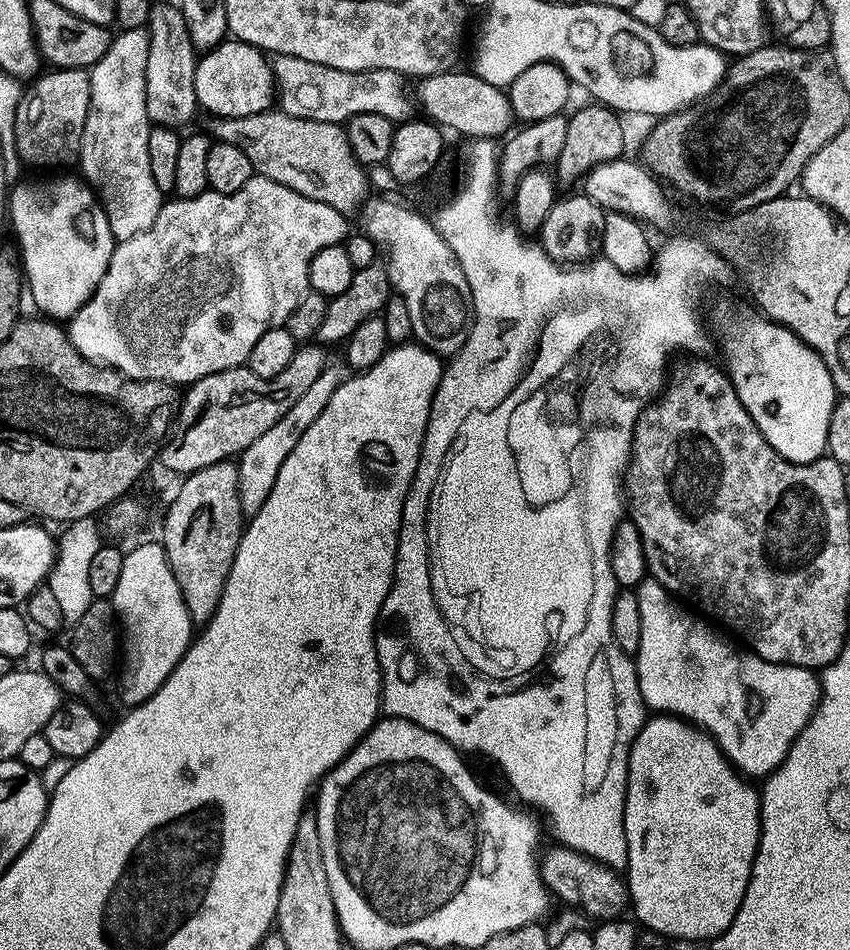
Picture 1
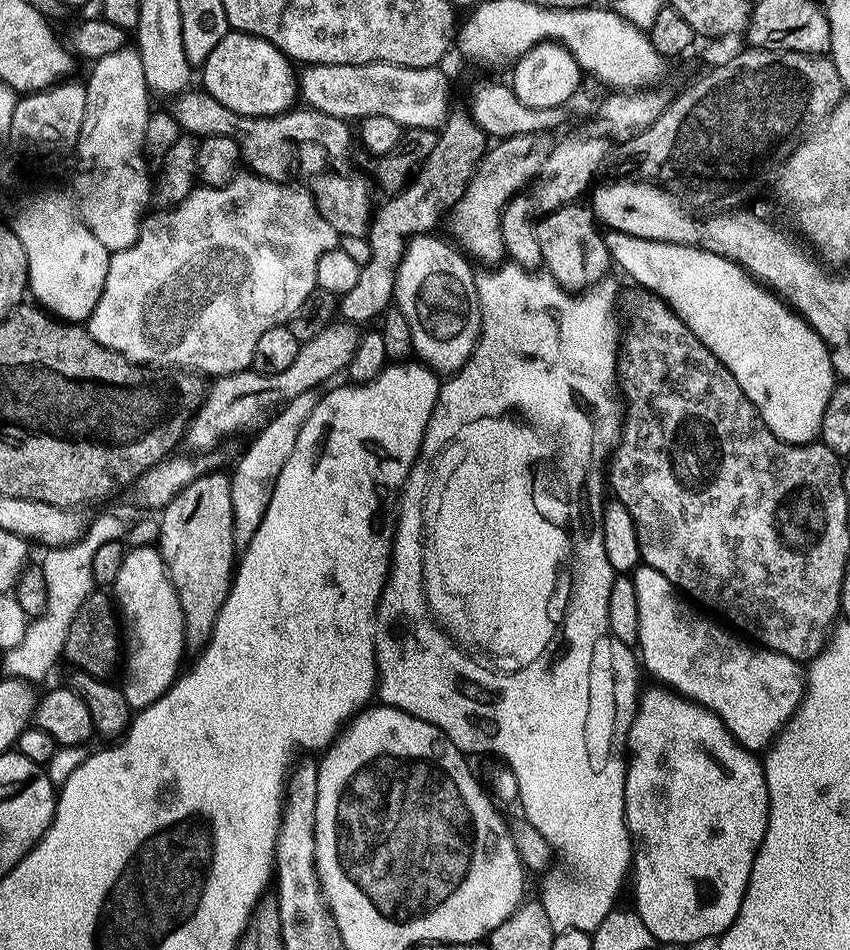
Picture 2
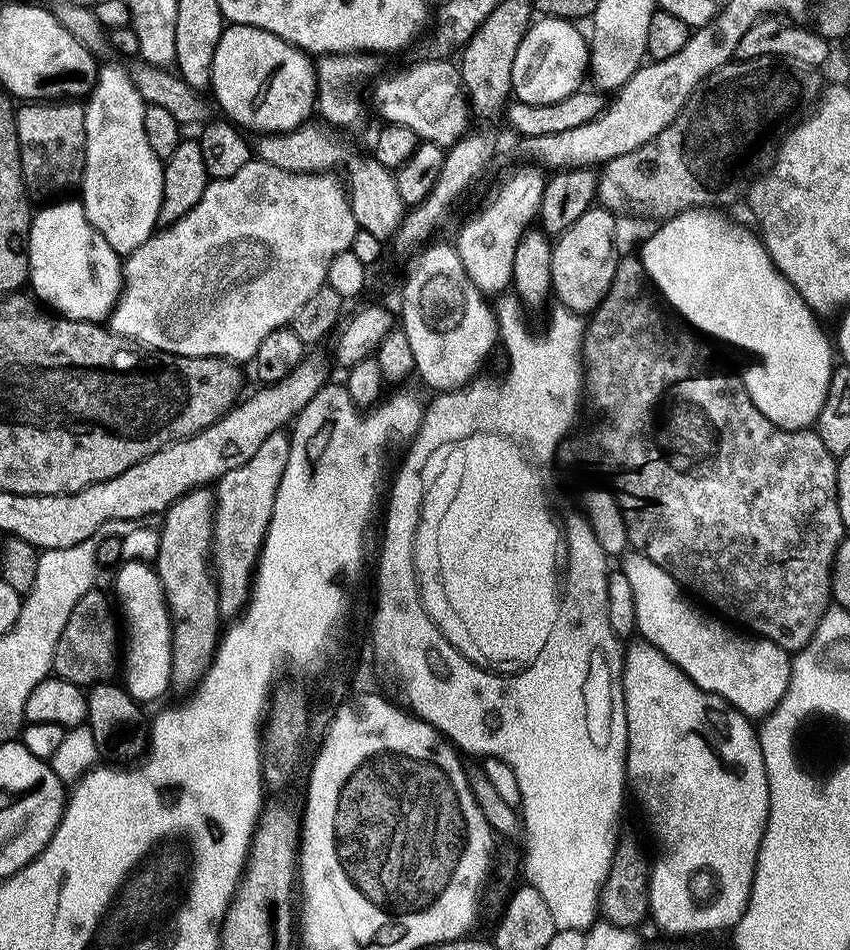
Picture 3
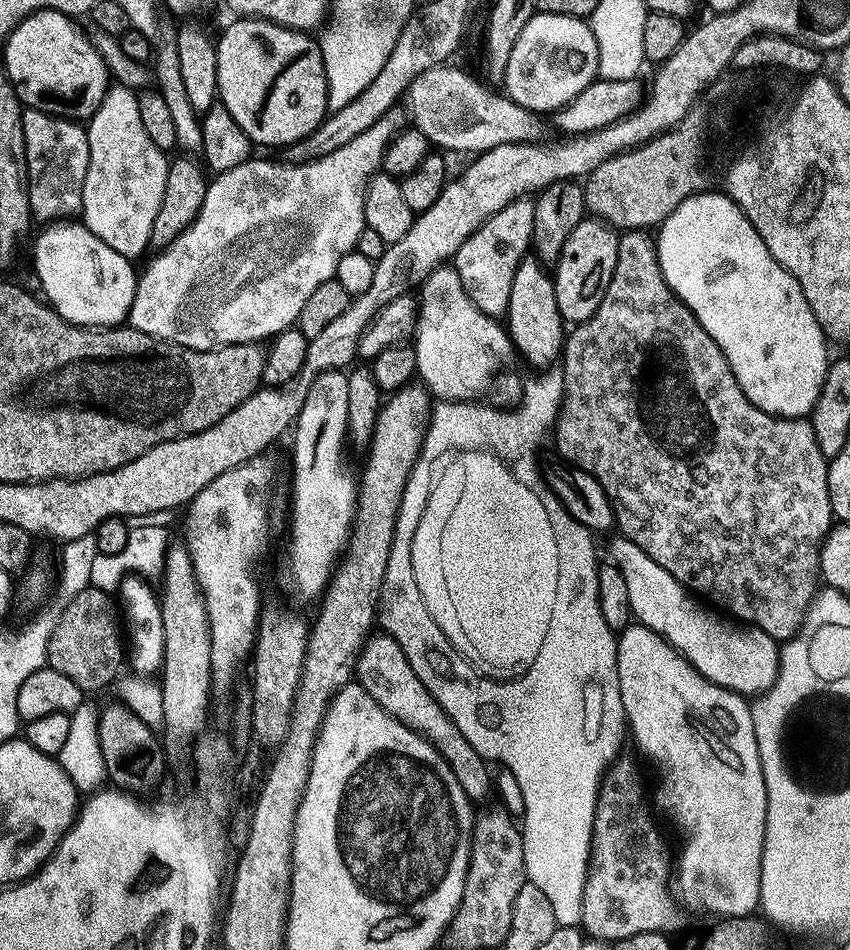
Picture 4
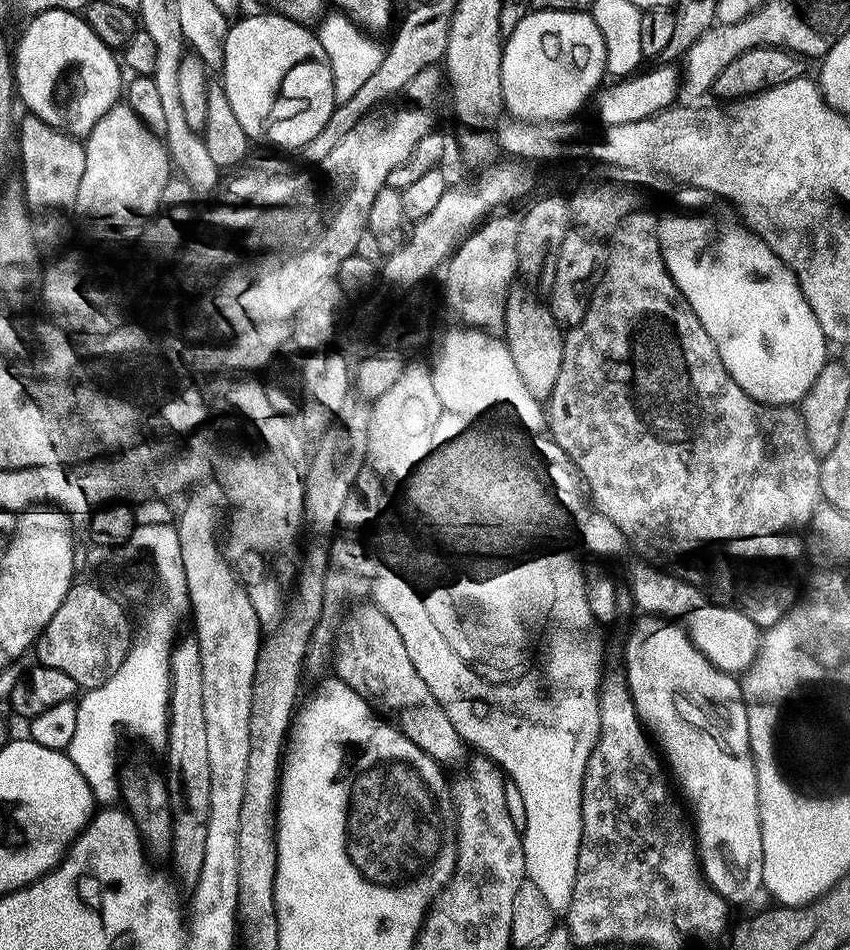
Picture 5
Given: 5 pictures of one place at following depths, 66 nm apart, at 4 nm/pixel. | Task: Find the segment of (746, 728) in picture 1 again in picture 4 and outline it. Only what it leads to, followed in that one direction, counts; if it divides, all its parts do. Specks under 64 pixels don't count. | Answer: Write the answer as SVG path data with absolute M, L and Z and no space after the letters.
M619 534L612 538L608 544L608 552L612 555L609 557L611 563L620 565L622 578L626 578L632 615L639 623L663 636L671 648L687 658L698 674L740 696L755 698L776 681L781 650L777 640L770 638L770 634L761 628L741 626L719 615L711 616L707 612L709 609L698 602L683 584L679 584L670 570L662 570L662 566L642 550L642 546L634 546L634 542Z

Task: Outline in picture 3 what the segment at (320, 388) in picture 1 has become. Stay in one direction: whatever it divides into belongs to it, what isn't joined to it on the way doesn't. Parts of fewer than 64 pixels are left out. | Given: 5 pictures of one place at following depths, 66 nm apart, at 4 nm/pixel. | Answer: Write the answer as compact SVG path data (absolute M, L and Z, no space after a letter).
M281 430L270 434L266 442L255 451L254 458L230 470L215 485L216 518L212 522L210 559L214 565L221 617L239 616L248 602L256 562L260 558L260 548L270 526L274 498L278 494L286 462L290 462L291 445L287 431Z

